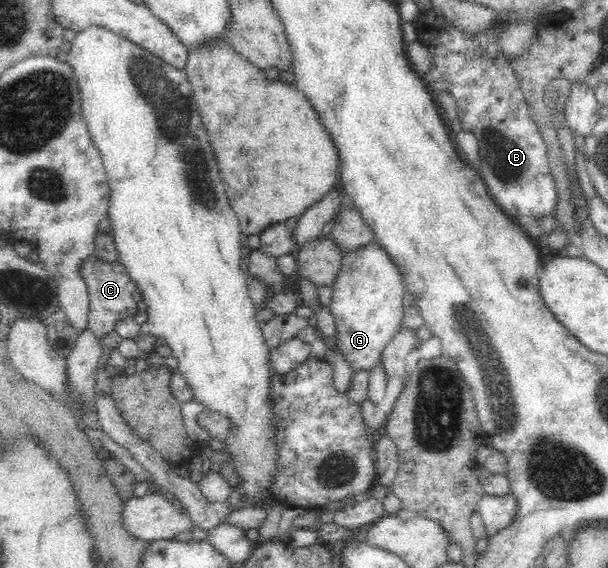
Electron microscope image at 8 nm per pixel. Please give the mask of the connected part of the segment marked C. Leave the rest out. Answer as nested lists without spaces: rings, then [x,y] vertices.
[[[93,254],[82,266],[82,275],[87,282],[90,294],[90,313],[87,328],[97,338],[102,338],[113,330],[117,320],[133,318],[139,312],[139,303],[143,301],[141,290],[118,260],[109,263]]]

